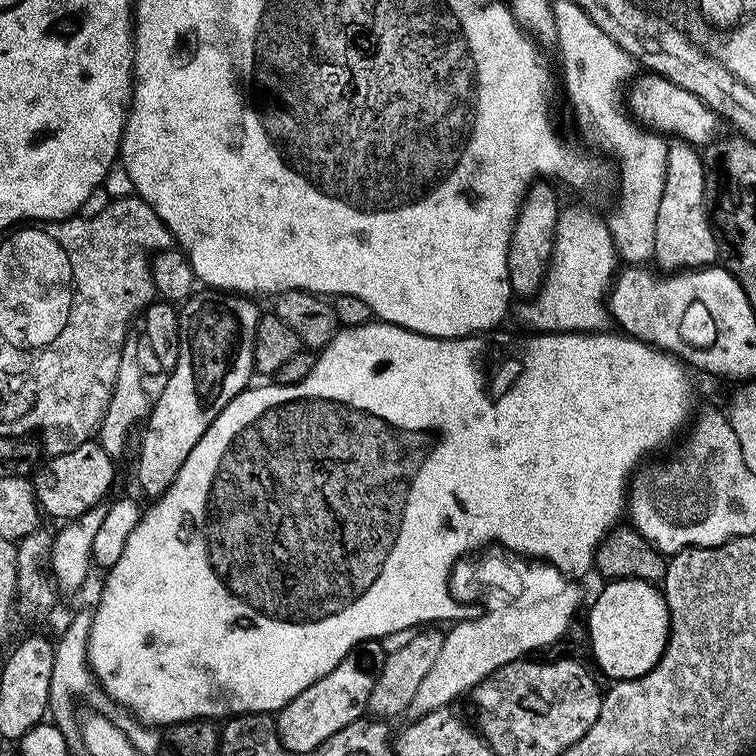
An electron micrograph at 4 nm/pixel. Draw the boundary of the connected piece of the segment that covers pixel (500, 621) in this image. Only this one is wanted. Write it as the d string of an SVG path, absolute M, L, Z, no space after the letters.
M532 560L526 568L533 570L528 570L528 576L524 576L524 598L519 603L491 607L484 614L476 618L465 617L447 629L434 665L405 712L409 719L449 707L452 700L471 691L494 670L510 661L523 659L563 636L580 604L579 583L564 577L556 567L544 561Z

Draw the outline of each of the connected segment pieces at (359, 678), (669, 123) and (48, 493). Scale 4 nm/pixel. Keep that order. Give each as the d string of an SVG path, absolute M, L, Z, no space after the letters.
M364 652L361 656L349 654L302 696L295 696L285 708L275 713L275 721L284 720L284 728L276 728L278 734L284 732L284 740L292 740L293 754L311 753L317 744L330 734L342 730L344 724L361 719L365 715L370 692L374 689L376 672L373 671L372 656Z
M649 72L642 78L637 77L634 84L635 89L630 94L630 102L628 98L628 108L641 125L661 133L672 132L671 135L698 148L717 139L718 130L722 127L720 117L700 98L695 98L694 94L674 86L668 79L662 79L661 76Z
M95 439L82 442L82 446L74 446L74 450L66 450L66 454L47 459L35 471L33 477L33 488L36 500L39 501L41 509L48 515L57 516L60 522L75 521L76 517L86 514L94 506L109 499L108 491L112 488L112 483L116 480L117 461L109 456L103 446Z

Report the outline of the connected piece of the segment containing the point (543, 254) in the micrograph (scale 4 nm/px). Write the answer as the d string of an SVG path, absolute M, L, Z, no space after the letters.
M533 182L528 187L512 227L512 237L508 247L508 281L517 297L532 298L540 291L540 285L547 274L552 256L556 220L561 214L562 206L556 198L555 190L548 184L551 183Z

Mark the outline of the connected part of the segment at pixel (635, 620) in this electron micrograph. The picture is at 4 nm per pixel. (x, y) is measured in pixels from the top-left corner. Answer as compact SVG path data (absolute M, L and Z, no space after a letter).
M613 580L596 596L588 612L588 640L592 643L592 656L596 664L609 676L609 681L633 680L646 674L662 658L668 641L668 607L663 591L646 580Z

